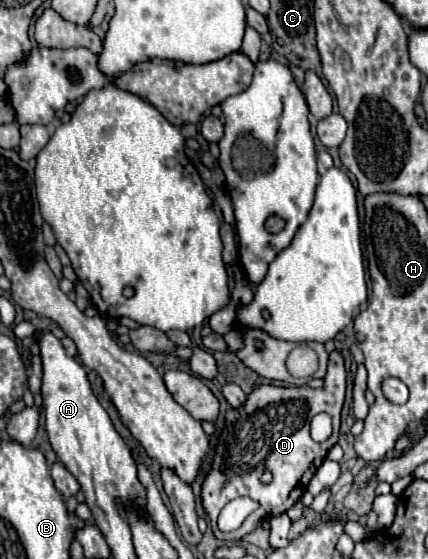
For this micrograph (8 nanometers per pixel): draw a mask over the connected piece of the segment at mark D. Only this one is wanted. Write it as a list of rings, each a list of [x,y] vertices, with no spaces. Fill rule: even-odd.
[[[333,350],[329,354],[323,388],[313,390],[309,386],[263,384],[247,396],[247,402],[239,410],[229,410],[225,414],[225,430],[217,440],[213,470],[207,474],[201,488],[203,506],[211,518],[213,534],[219,540],[241,540],[245,534],[253,532],[263,518],[287,512],[303,496],[309,480],[327,458],[329,448],[337,442],[339,416],[345,400],[345,382],[347,374],[343,356],[339,350]],[[321,412],[327,412],[333,418],[333,434],[325,442],[315,442],[309,434],[309,422]],[[265,468],[273,472],[273,482],[267,486],[259,482]],[[237,496],[249,496],[251,500],[261,502],[261,506],[247,516],[239,530],[223,534],[217,528],[217,516],[221,508]]]

